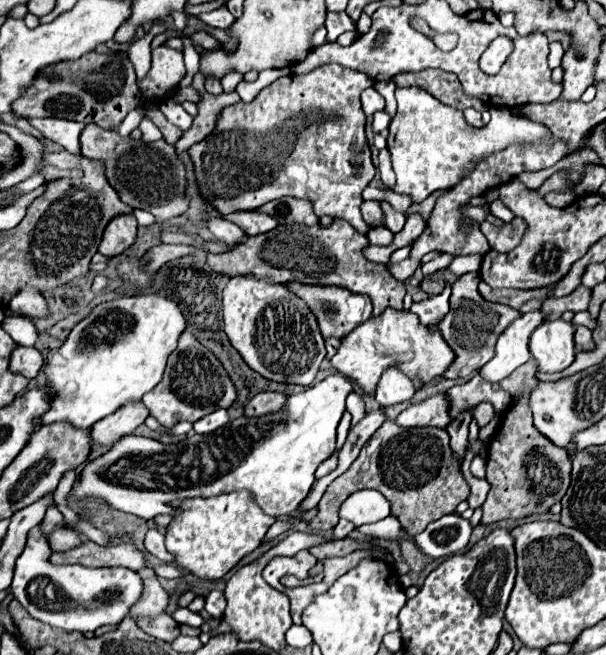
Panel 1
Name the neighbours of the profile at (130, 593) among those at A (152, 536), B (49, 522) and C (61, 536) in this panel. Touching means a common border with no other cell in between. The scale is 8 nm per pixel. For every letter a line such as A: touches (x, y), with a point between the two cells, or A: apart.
A: apart
B: touches (41, 532)
C: touches (49, 545)

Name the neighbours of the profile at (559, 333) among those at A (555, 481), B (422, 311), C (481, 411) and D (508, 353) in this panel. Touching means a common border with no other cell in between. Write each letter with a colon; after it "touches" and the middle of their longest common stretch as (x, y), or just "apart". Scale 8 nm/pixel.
A: touches (535, 364)
B: apart
C: apart
D: touches (529, 339)

